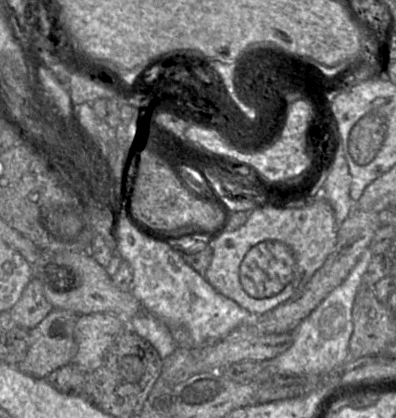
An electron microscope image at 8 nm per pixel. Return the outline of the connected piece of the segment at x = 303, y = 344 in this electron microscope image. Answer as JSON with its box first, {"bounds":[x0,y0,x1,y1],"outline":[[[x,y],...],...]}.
{"bounds":[277,248,374,377],"outline":[[[367,248],[349,276],[335,288],[321,304],[292,331],[292,344],[277,357],[278,374],[320,377],[350,358],[349,342],[353,333],[352,311],[362,277],[374,254]]]}

